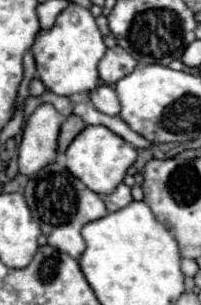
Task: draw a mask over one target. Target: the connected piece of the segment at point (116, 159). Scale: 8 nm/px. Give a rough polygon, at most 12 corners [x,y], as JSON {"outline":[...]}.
{"outline":[[103,126],[67,148],[67,170],[109,196],[137,150]]}

